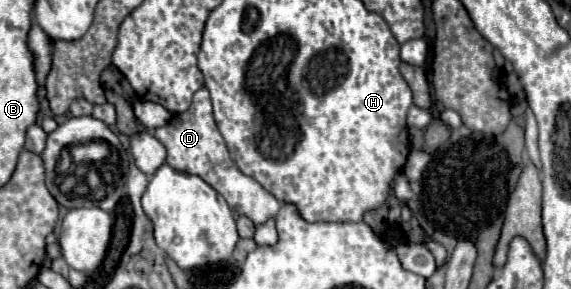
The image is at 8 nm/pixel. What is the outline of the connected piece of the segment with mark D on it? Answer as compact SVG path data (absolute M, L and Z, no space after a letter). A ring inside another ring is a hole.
M205 87L195 91L193 103L185 113L175 115L169 121L169 125L155 129L155 137L167 149L167 165L169 167L201 177L217 193L221 193L225 197L225 201L229 203L229 207L235 209L239 215L249 217L255 225L261 225L261 223L265 223L277 215L281 203L269 191L265 191L255 179L243 175L237 169L237 165L231 161L229 151L225 147L225 141L223 141L221 133L217 131L209 91Z

